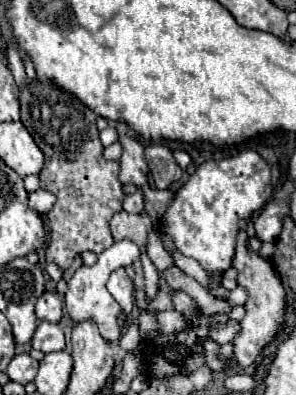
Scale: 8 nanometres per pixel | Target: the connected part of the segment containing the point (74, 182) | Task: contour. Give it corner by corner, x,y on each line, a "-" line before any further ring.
29,82
29,88
21,90
19,98
21,122
45,152
45,168
39,174
41,188
57,196
55,206
47,214
51,236
45,258
65,270
77,254
85,250
101,254
113,244
109,220
121,210
125,198
123,184
119,182
119,162
103,158
103,146
95,126
97,116
75,96
51,82

